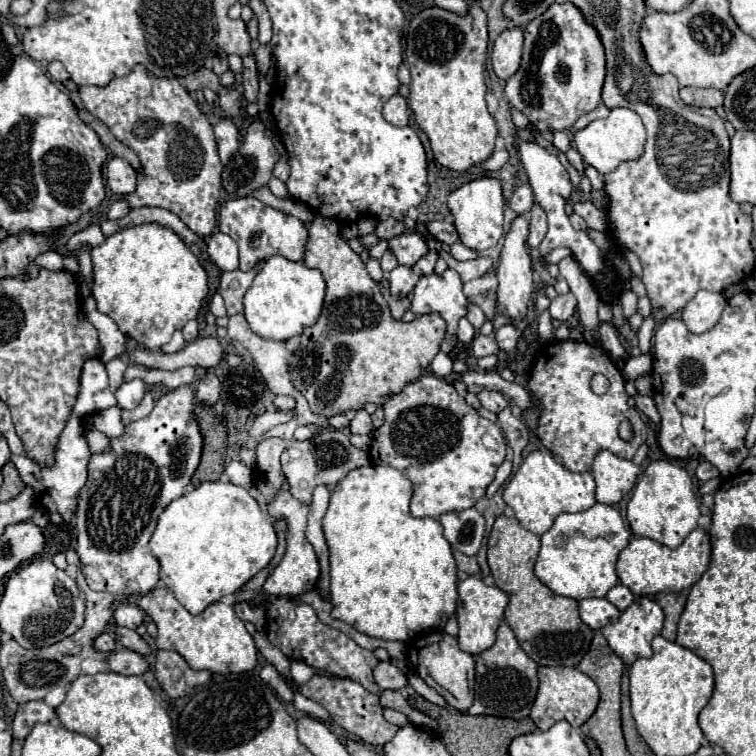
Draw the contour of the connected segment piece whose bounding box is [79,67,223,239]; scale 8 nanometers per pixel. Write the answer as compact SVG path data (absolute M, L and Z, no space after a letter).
M135 67L129 75L113 79L105 87L81 87L79 89L85 109L101 119L109 131L127 147L131 147L141 163L143 175L137 177L137 189L127 197L129 207L161 207L175 213L193 233L207 239L215 229L215 213L221 195L221 171L223 163L217 155L213 137L213 125L207 121L199 105L193 101L189 91L177 79L155 79L147 75L143 67Z

